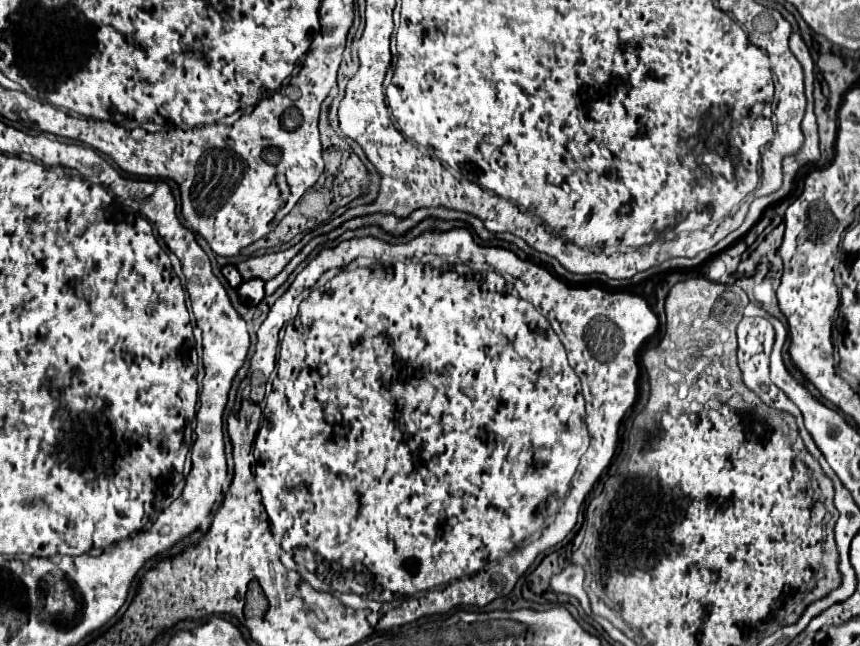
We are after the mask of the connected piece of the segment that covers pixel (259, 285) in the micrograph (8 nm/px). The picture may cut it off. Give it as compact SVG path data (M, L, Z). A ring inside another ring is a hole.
M249 279L239 285L239 295L245 303L259 303L265 297L265 281L263 279Z

